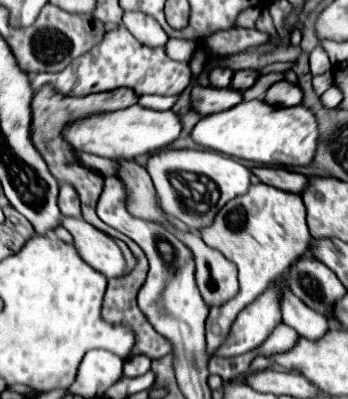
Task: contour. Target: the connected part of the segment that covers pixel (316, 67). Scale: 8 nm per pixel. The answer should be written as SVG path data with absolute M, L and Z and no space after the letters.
M321 46L313 48L309 54L309 66L311 66L311 74L323 74L327 70L331 70L331 62L327 58L327 54L323 52Z

